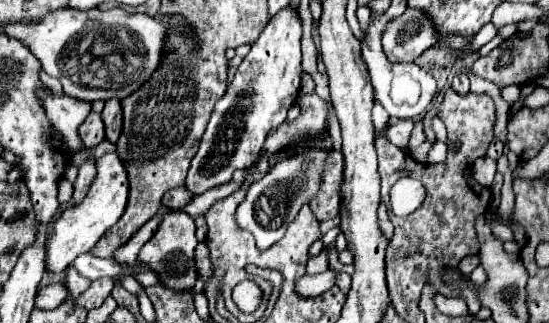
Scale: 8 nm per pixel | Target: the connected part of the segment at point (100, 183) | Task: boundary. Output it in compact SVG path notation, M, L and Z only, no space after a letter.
M106 153L96 161L96 169L98 175L88 195L78 205L62 207L50 237L44 241L46 271L64 271L78 255L88 253L98 243L98 239L120 219L120 213L124 213L124 205L128 201L128 175L124 173L122 161L116 157L116 153Z

